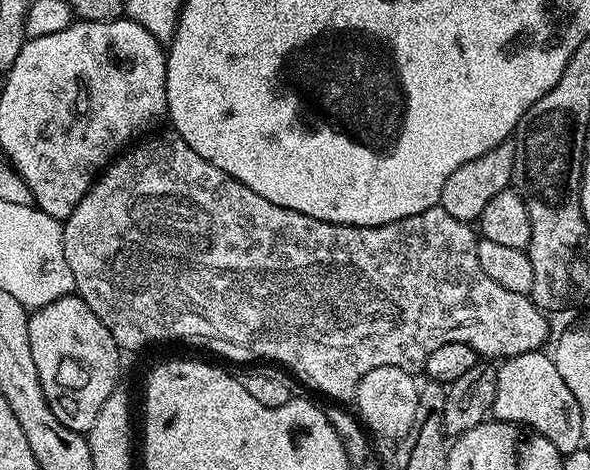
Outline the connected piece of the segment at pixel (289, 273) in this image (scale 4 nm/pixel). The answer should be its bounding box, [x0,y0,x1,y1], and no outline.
[61,133,549,401]

